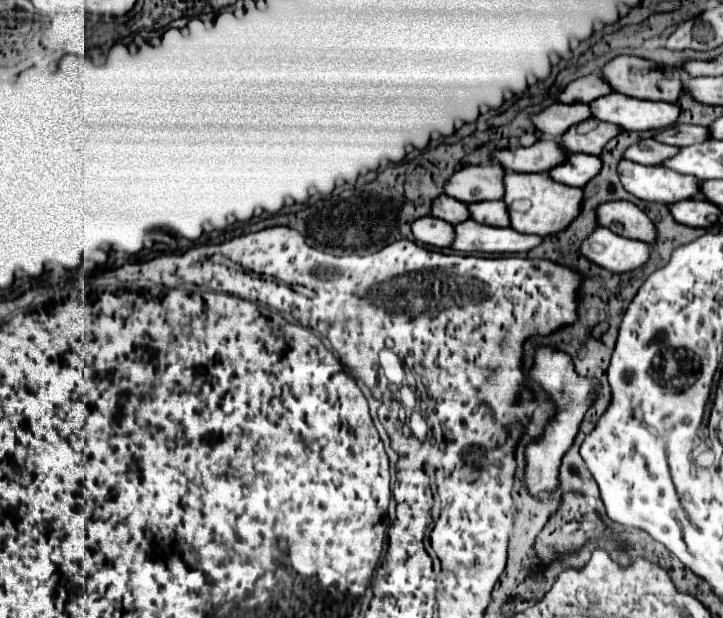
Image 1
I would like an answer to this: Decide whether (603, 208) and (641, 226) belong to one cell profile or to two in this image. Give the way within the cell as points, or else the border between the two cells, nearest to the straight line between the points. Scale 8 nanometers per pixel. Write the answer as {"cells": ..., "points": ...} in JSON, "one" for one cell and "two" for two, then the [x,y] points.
{"cells":"one","points":[[627,213]]}

